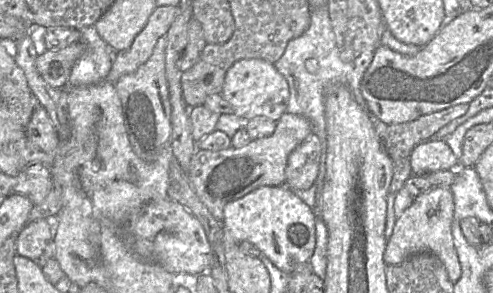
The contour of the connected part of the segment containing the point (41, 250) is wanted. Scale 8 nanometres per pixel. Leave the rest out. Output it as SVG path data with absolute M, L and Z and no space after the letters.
M46 219L28 222L16 234L16 254L31 259L40 267L54 257L54 252L53 232Z

